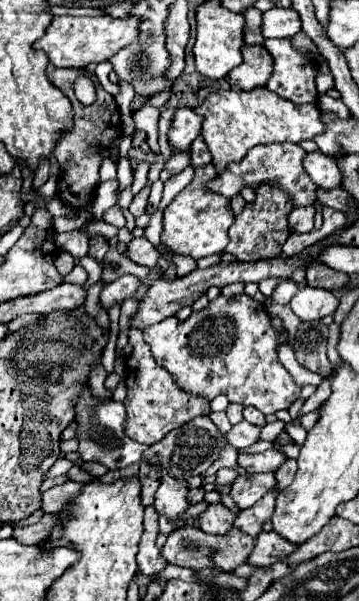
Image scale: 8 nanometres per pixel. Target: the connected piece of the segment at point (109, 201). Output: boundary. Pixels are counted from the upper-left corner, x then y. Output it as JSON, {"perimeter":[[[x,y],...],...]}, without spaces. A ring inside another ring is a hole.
{"perimeter":[[[106,181],[106,183],[98,185],[96,197],[92,201],[92,213],[90,213],[90,217],[94,221],[100,221],[102,215],[108,211],[108,207],[114,207],[114,203],[118,203],[118,199],[116,199],[116,187],[118,187],[116,181]]]}

